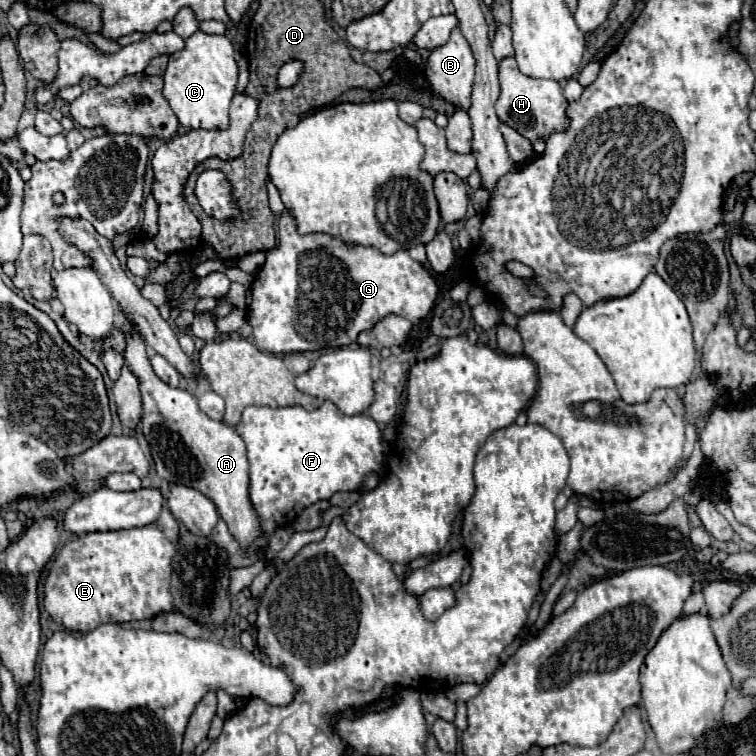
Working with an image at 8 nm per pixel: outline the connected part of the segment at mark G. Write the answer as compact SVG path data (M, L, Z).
M283 209L277 223L279 247L267 251L265 263L251 285L253 299L247 307L247 321L253 327L255 345L261 351L295 353L317 351L325 347L343 347L353 343L361 331L371 329L375 323L391 313L401 315L411 323L417 323L433 309L439 287L431 273L421 263L413 261L407 251L383 255L373 247L347 245L345 241L325 233L299 235L297 225L293 225L293 213L289 209Z

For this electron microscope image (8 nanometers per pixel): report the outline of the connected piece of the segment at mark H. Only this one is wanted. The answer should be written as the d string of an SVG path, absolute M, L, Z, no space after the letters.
M503 57L499 61L499 83L501 83L501 93L495 103L497 117L501 123L521 133L525 139L535 141L537 137L549 137L553 131L561 131L569 125L565 115L567 101L557 81L525 77L517 67L515 57Z

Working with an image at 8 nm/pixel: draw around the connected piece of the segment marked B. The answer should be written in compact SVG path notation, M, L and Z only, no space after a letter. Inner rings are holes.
M457 27L457 29L453 29L453 33L445 45L439 45L437 49L431 51L431 55L427 59L427 67L425 67L425 77L437 95L441 95L445 101L459 105L461 109L467 111L471 105L473 71L475 71L475 59L473 59L471 47L469 47L467 39L463 37L461 29Z

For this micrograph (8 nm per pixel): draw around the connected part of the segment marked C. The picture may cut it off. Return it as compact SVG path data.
M193 33L185 41L185 49L169 57L165 71L163 95L175 111L179 123L189 129L227 129L229 105L237 91L239 69L233 53L233 43L225 35Z

